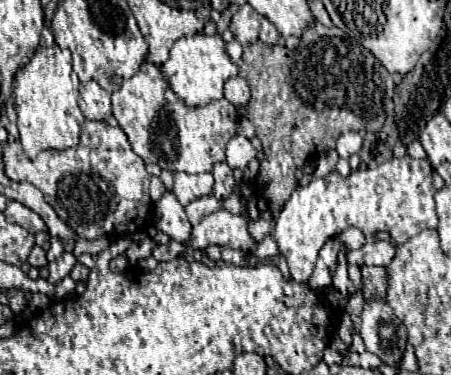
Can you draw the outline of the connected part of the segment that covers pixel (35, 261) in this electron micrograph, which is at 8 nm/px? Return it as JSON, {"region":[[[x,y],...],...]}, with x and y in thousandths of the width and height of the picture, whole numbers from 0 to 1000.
{"region":[[[75,656],[71,672],[67,672],[67,683],[62,683],[62,699],[67,699],[71,709],[80,709],[80,715],[102,709],[102,704],[106,704],[106,693],[102,693],[102,672],[98,672],[89,656]]]}

